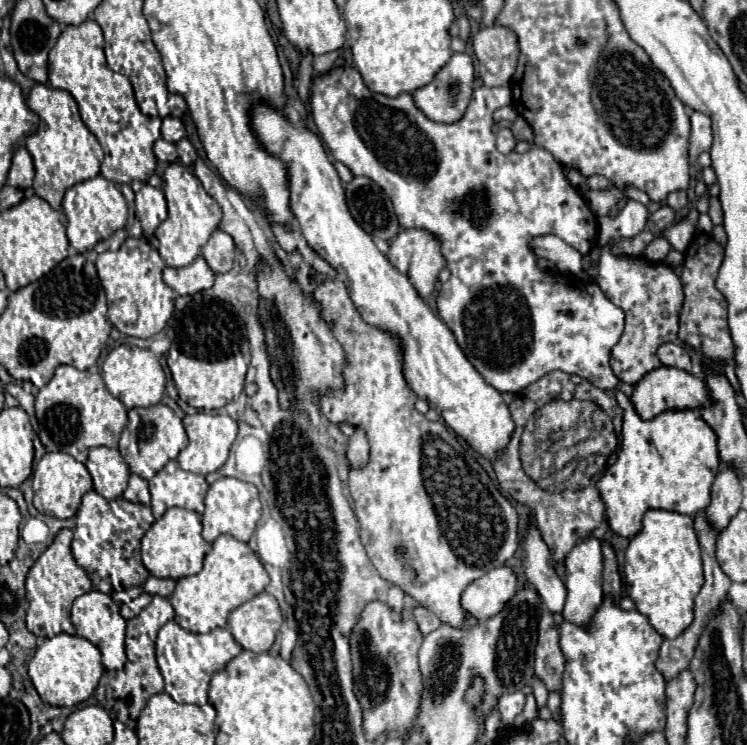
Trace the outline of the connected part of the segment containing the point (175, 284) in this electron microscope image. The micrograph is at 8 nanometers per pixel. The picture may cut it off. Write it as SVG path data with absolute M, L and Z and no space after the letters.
M198 256L190 266L184 268L166 268L164 270L164 282L180 296L196 294L200 290L212 288L214 284L214 272L208 268L206 260Z

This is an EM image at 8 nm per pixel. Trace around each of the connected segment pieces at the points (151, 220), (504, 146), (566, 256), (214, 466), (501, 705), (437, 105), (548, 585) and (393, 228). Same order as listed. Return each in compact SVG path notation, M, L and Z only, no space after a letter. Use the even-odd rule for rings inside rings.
M144 184L144 188L135 194L135 207L136 218L142 224L144 236L150 238L158 228L158 224L164 222L168 216L164 192L150 184Z
M500 128L500 130L498 130L498 134L496 134L496 146L498 146L498 150L500 150L502 154L510 154L510 152L514 150L516 140L514 140L510 128Z
M540 236L532 240L532 250L536 256L552 260L560 274L580 274L582 270L582 254L558 236Z
M198 412L198 414L192 414L192 416L186 416L184 420L184 428L186 428L186 434L190 438L190 444L178 454L178 464L182 470L188 470L188 472L196 472L196 474L210 474L210 472L216 472L228 458L228 452L230 452L230 446L236 438L236 432L238 432L238 426L236 422L230 418L230 416L220 416L220 414L204 414L204 412Z
M514 692L508 696L502 696L498 702L498 712L500 712L500 720L504 726L512 726L514 718L522 712L526 702L526 696L522 692Z
M460 52L448 60L448 64L434 76L434 80L430 84L418 88L412 94L412 98L414 98L416 108L432 122L454 124L464 116L464 112L470 104L472 92L474 92L474 60L468 52Z
M528 528L526 540L524 540L524 550L526 550L528 582L532 584L532 588L536 588L544 606L552 614L562 612L564 602L566 602L566 586L554 568L552 554L550 554L548 546L544 544L544 540L540 538L538 528Z
M354 176L346 184L346 202L354 220L370 234L382 240L392 240L400 230L392 202L386 192L370 178Z

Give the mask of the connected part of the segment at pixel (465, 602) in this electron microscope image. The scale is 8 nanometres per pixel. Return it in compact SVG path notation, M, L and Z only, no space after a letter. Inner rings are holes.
M500 566L492 572L486 572L482 578L474 580L462 592L460 604L468 616L476 620L488 620L504 608L504 604L516 594L516 588L516 574L510 568Z

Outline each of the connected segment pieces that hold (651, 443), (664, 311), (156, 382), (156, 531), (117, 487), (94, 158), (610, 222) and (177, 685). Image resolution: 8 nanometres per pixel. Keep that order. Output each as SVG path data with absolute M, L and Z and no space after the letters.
M616 388L616 400L624 410L622 444L614 466L598 480L610 528L624 538L642 530L642 516L650 508L694 516L710 500L712 482L720 470L716 434L694 410L668 410L652 420L642 420L630 396Z
M602 250L596 284L626 314L624 334L618 346L612 348L610 366L620 382L634 386L642 376L662 366L656 356L658 346L678 340L678 314L684 300L682 282L666 262L652 262L644 256L614 256L610 250Z
M122 344L108 352L102 362L102 378L106 388L114 398L118 398L128 410L136 406L154 406L164 396L166 374L158 362L158 358L150 350L142 350L138 346Z
M168 508L160 520L156 520L150 530L142 538L142 562L148 572L156 578L184 578L194 576L202 568L202 560L206 556L208 544L202 538L200 514L188 512L184 508Z
M92 448L86 468L94 480L94 490L106 500L114 500L122 496L128 486L128 464L120 456L118 448Z
M36 84L30 90L28 106L40 116L38 132L26 138L26 148L32 154L36 176L34 190L40 198L44 198L54 210L60 210L64 192L84 180L90 180L100 174L100 164L104 158L102 146L96 136L86 128L78 114L76 100L64 92L50 88L46 84Z
M628 200L626 206L616 216L598 218L600 246L606 246L612 240L620 240L620 238L634 238L644 230L646 218L648 218L646 206L634 200Z
M168 622L160 628L156 638L156 660L166 682L166 694L176 702L202 706L208 702L210 678L224 670L226 664L242 652L242 646L234 640L228 628L216 628L208 634L192 634L180 628L176 622Z

